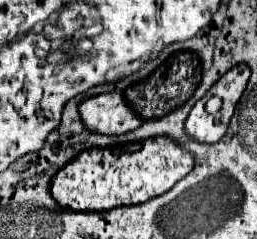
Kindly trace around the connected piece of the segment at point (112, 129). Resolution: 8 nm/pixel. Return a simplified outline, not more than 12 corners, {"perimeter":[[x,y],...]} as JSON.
{"perimeter":[[117,91],[79,103],[85,129],[123,135],[141,119]]}

